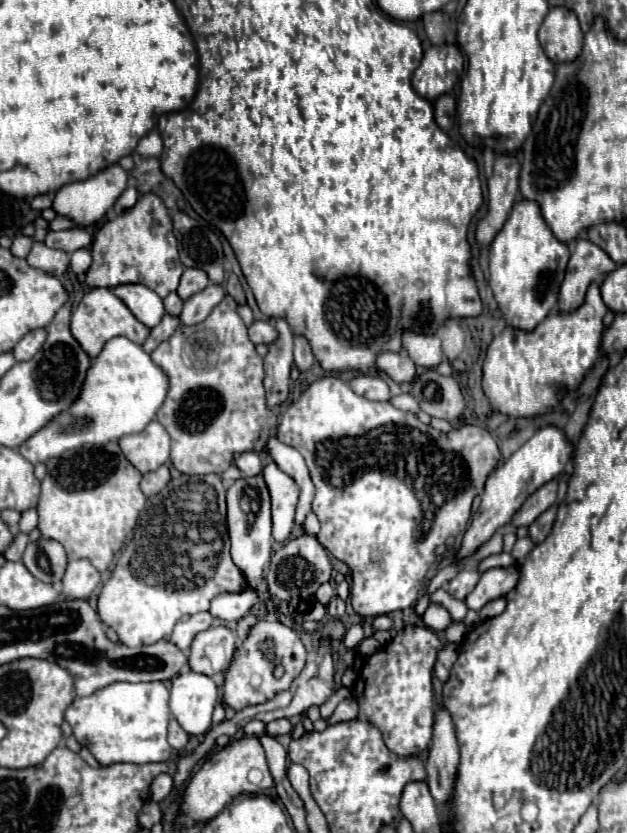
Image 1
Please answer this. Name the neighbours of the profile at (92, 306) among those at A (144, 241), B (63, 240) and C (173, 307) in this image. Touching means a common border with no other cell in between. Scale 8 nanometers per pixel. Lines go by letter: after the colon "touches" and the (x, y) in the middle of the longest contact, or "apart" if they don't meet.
A: touches (100, 287)
B: apart
C: apart

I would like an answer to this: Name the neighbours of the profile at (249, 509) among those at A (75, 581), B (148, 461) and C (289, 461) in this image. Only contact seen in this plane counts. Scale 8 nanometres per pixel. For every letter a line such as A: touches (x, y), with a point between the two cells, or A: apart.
A: apart
B: apart
C: apart

